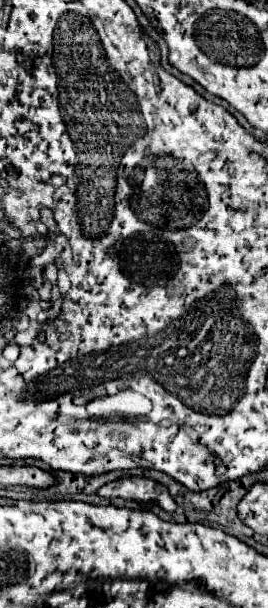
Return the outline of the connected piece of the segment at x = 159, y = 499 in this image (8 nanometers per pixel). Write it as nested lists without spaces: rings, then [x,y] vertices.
[[[123,477],[117,481],[109,481],[97,491],[97,495],[99,497],[137,499],[137,501],[155,501],[169,513],[173,513],[177,509],[177,503],[169,495],[167,487],[163,483],[157,483],[147,477]]]

